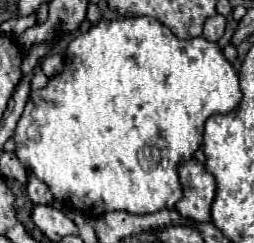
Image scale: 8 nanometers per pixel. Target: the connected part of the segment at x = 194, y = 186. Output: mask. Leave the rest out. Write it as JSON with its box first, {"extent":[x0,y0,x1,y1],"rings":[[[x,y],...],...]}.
{"extent":[176,160,216,222],"rings":[[[198,160],[180,164],[178,168],[180,182],[184,188],[182,200],[176,204],[176,210],[182,218],[194,222],[210,222],[210,208],[216,198],[216,180]]]}

